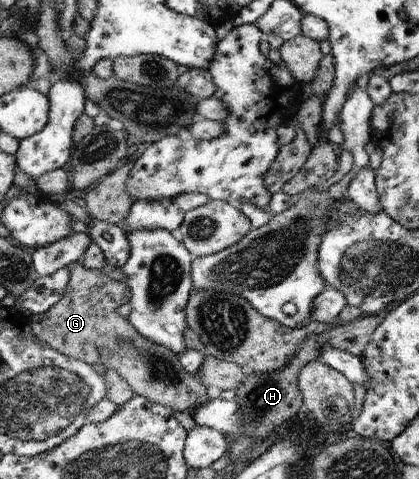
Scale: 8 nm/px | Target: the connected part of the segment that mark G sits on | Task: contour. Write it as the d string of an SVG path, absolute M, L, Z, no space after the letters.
M81 260L69 263L67 267L70 279L60 299L48 311L31 314L32 335L66 357L114 370L133 394L172 411L186 411L189 415L208 399L206 387L184 371L170 349L144 339L126 318L116 316L114 310L125 303L122 283L110 279L100 270L86 269Z

